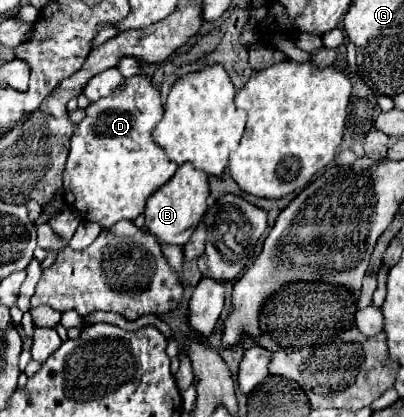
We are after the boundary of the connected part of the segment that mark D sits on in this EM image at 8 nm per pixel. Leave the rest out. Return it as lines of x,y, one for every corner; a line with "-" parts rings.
147,76
127,78
127,84
123,88
117,88
115,92
111,92
111,96
93,102
87,108
87,118
77,126
71,138
71,152
63,172
61,188
67,206
77,208
83,220
97,222
103,230
109,230
119,220
135,220
139,214
143,214
147,198
155,194
163,184
167,184
177,170
177,164
167,160
165,152
153,140
153,130
159,124
161,116
163,106
159,100
159,90

